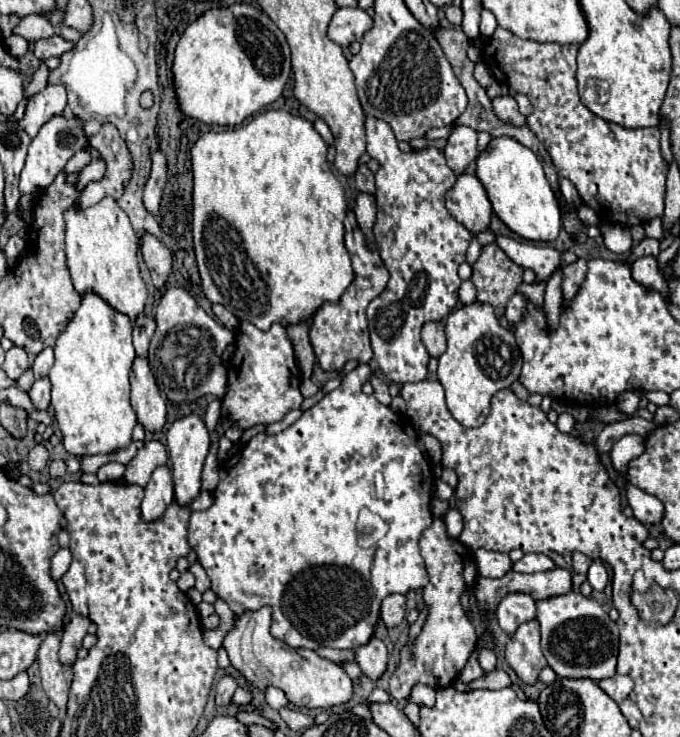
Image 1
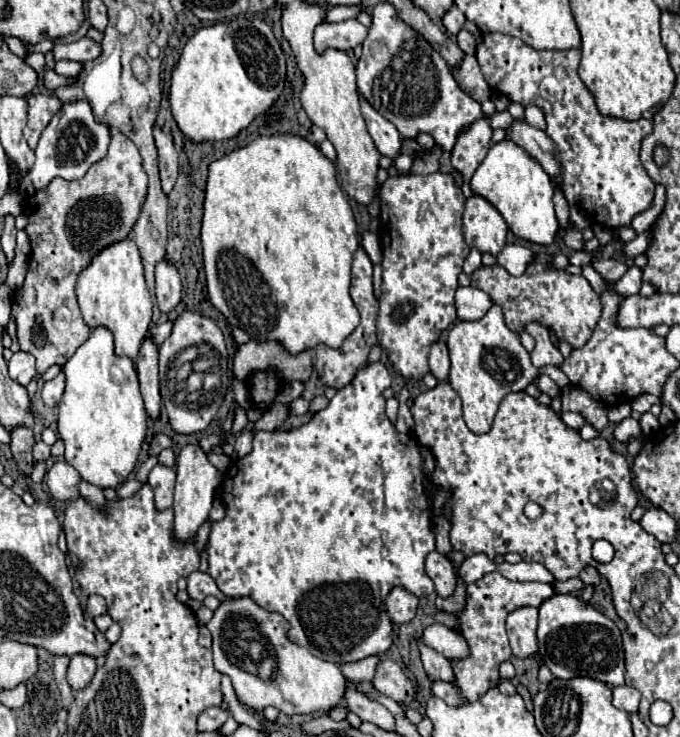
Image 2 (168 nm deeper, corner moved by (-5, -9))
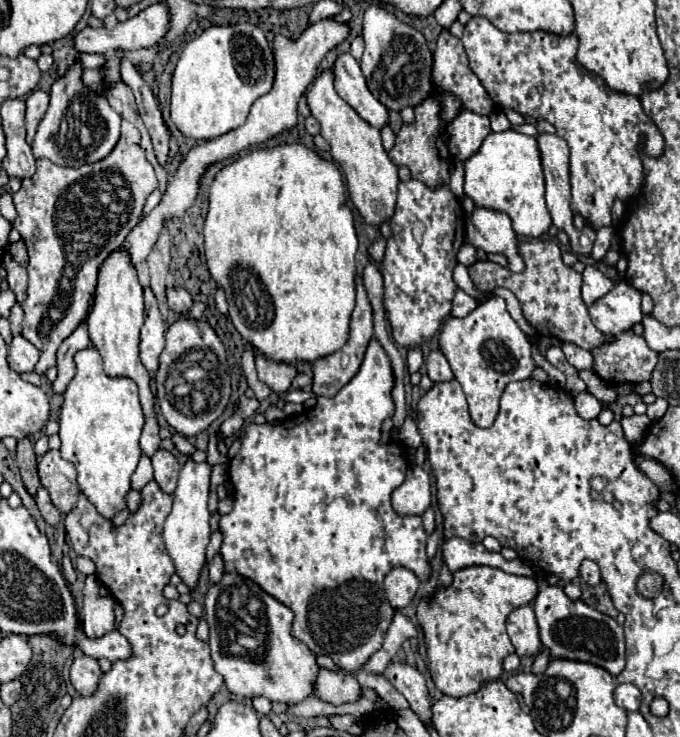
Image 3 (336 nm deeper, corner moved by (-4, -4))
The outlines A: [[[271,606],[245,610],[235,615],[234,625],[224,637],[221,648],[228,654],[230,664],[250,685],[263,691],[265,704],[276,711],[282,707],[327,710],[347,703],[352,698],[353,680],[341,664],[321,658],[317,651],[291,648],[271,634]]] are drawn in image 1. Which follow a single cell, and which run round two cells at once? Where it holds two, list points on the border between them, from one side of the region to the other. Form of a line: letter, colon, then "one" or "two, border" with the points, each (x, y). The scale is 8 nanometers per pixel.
A: two, border (263, 691), (269, 686), (277, 687), (285, 695), (290, 705)

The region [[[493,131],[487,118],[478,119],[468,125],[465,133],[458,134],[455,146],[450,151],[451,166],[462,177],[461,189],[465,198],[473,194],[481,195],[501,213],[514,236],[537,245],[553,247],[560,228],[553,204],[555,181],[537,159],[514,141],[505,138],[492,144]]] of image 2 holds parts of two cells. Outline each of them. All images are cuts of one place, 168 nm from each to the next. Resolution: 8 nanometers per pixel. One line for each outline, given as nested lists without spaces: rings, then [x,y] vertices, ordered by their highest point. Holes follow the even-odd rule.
[[[487,118],[478,119],[468,125],[465,133],[458,134],[451,152],[451,166],[462,177],[461,189],[465,198],[471,197],[470,182],[475,170],[481,165],[492,145],[494,129],[488,125]]]
[[[505,138],[491,145],[487,156],[475,170],[470,187],[474,195],[481,195],[501,213],[514,236],[551,248],[560,228],[553,204],[554,182],[537,159]]]

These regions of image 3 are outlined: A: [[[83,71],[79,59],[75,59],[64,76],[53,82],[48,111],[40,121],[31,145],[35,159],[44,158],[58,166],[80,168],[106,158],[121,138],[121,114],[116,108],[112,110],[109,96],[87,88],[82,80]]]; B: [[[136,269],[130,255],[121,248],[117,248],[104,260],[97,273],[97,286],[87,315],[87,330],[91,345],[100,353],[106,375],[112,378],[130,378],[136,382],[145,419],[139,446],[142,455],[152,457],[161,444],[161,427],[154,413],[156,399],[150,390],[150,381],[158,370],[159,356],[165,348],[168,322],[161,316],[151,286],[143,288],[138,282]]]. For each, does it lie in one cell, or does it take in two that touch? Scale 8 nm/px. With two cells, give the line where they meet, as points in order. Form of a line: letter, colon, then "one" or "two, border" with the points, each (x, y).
A: one
B: two, border (143, 288), (144, 321), (140, 328), (138, 355), (141, 364), (152, 375)

